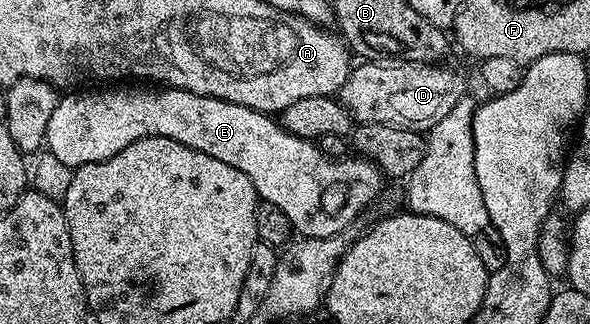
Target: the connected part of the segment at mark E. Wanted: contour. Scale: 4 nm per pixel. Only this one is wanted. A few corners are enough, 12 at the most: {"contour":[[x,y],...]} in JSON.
{"contour":[[179,87],[57,98],[46,149],[75,169],[170,137],[250,177],[293,232],[349,230],[380,195],[271,114]]}

